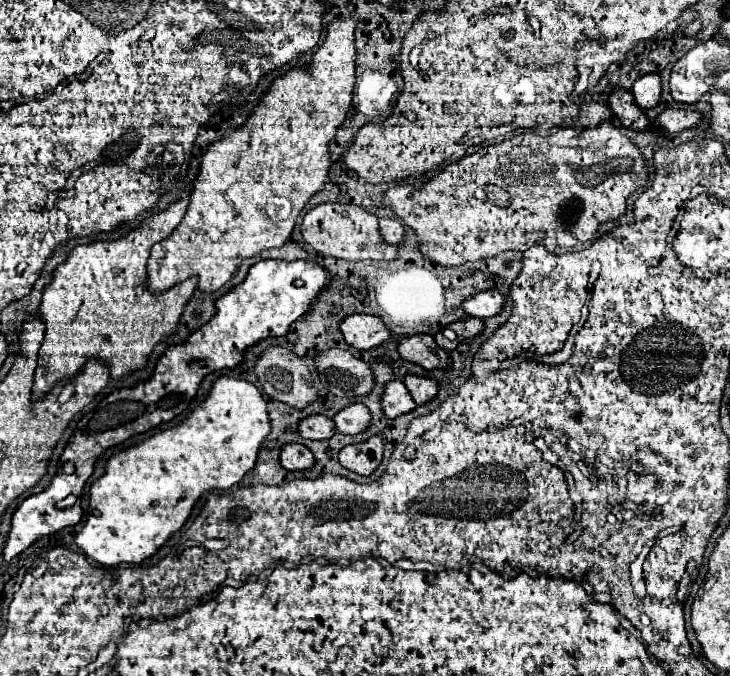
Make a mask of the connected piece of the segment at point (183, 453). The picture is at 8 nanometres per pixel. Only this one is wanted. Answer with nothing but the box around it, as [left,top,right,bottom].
[74,376,270,566]

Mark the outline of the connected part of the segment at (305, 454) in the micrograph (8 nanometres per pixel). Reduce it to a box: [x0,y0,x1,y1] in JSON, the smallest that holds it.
[280,442,314,470]

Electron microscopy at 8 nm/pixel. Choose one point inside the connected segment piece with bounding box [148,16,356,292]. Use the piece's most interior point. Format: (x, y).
(253, 182)

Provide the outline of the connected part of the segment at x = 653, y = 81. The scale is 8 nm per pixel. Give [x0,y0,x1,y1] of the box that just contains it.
[632,74,662,108]

